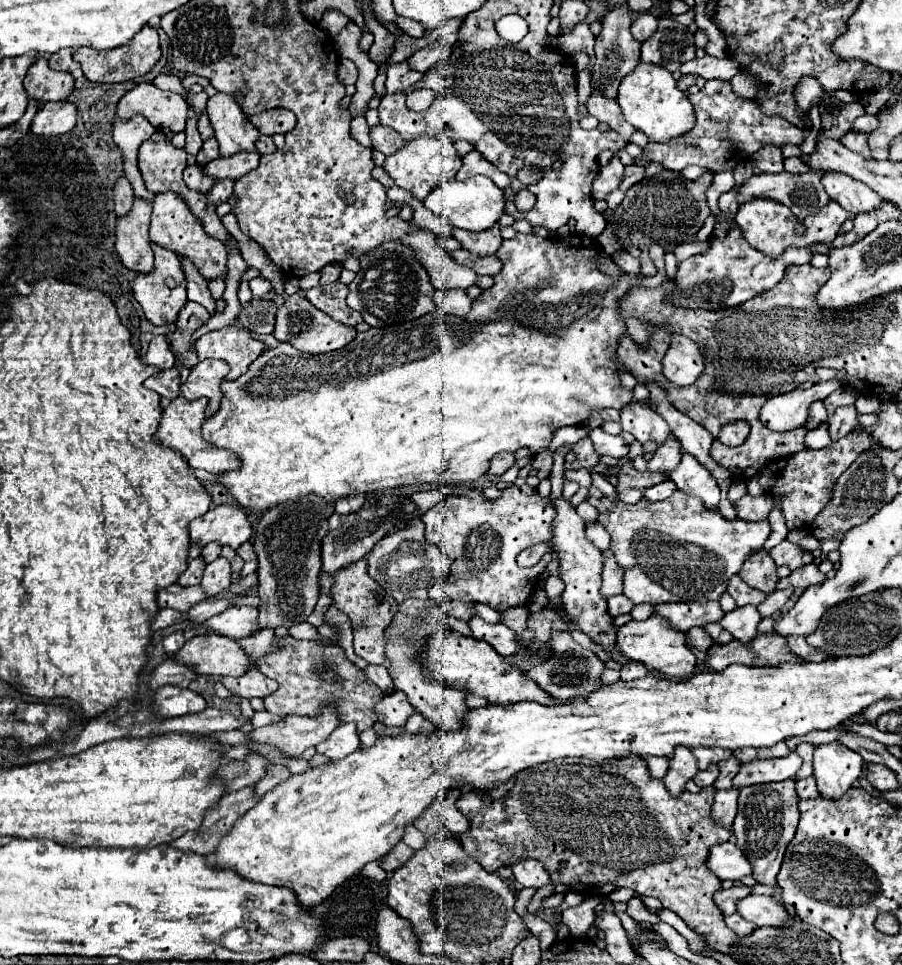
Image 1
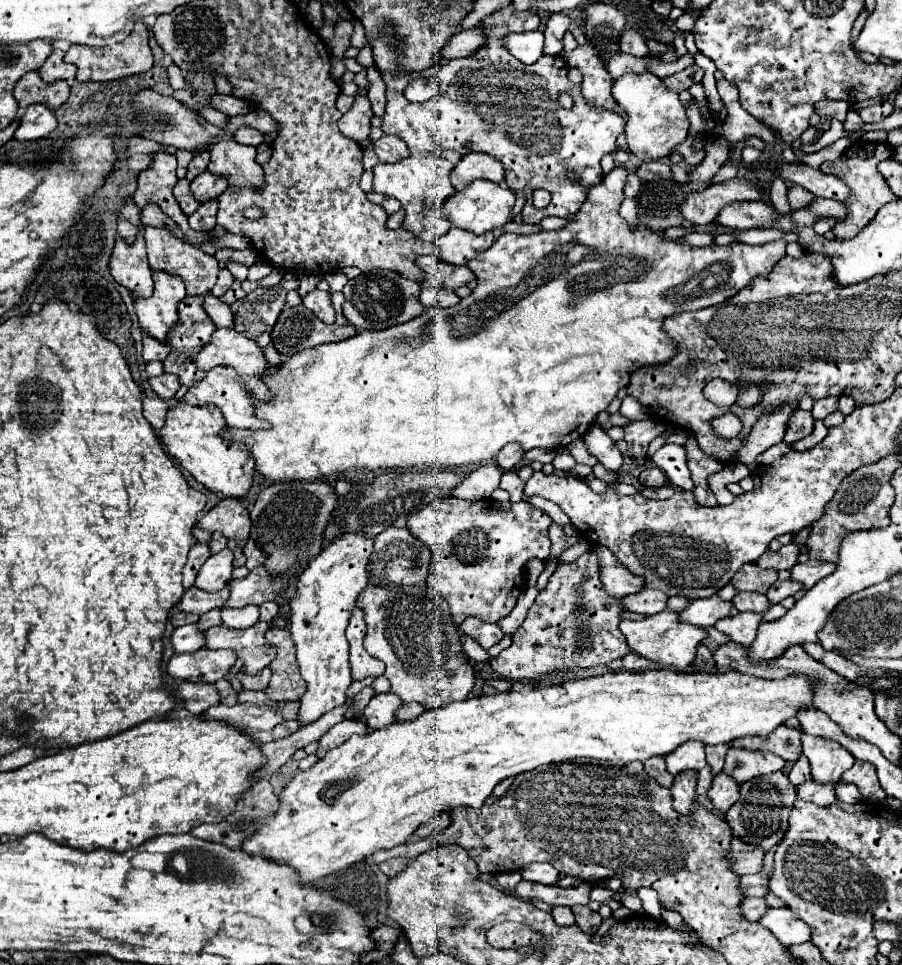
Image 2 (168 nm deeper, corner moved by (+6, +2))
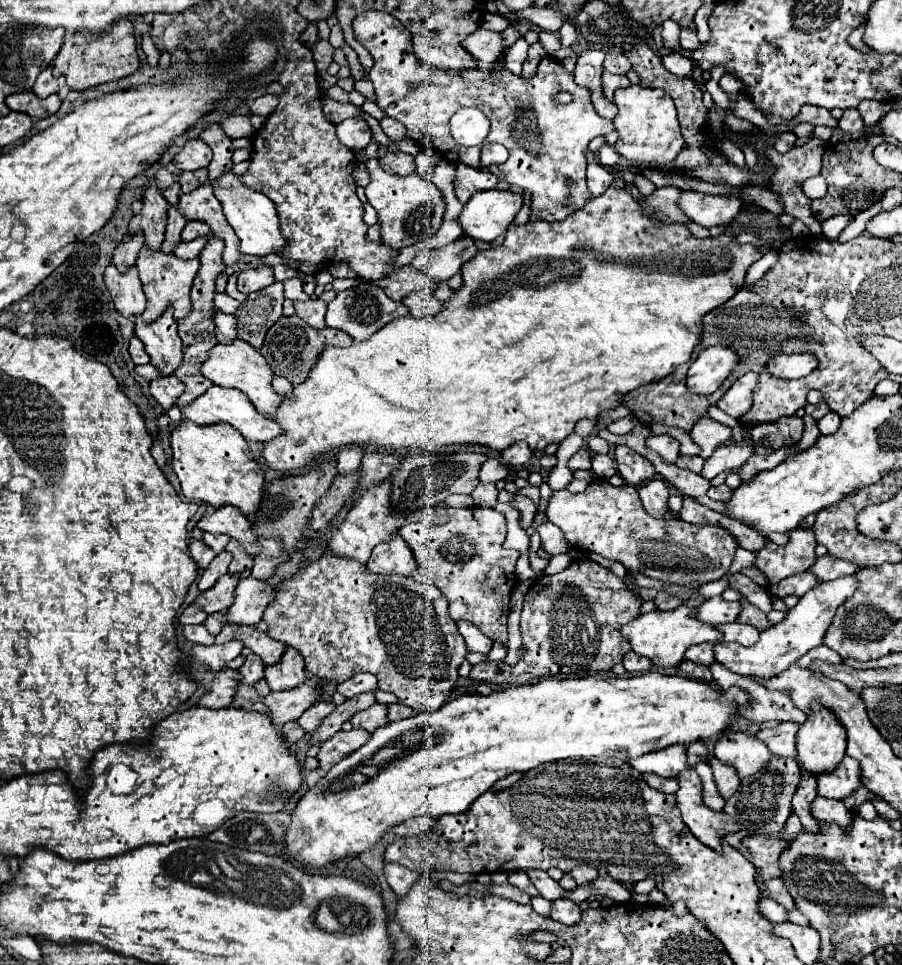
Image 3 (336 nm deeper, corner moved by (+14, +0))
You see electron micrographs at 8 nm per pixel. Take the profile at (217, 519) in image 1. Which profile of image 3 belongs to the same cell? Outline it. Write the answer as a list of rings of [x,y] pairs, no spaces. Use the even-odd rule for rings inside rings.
[[[223,505],[215,509],[211,515],[205,515],[197,523],[197,527],[209,533],[227,533],[231,539],[239,541],[247,553],[259,553],[259,541],[257,535],[251,531],[251,523],[233,505]]]

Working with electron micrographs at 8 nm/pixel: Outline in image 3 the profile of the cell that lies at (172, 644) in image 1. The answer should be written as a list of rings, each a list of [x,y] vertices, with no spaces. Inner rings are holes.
[[[185,625],[183,627],[183,637],[189,643],[199,643],[199,645],[213,645],[213,641],[215,641],[215,637],[209,635],[203,625]]]

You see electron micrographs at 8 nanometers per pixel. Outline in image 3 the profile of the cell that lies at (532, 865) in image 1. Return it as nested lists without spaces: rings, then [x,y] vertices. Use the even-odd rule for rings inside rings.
[[[533,869],[533,871],[527,871],[527,875],[529,875],[531,883],[537,887],[537,891],[539,891],[541,897],[545,897],[549,901],[555,901],[555,899],[559,899],[559,897],[565,895],[565,889],[561,889],[559,883],[553,881],[545,871]]]

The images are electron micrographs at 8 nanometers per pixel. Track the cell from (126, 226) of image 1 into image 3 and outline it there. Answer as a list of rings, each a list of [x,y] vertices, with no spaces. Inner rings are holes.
[[[111,263],[105,269],[105,285],[113,297],[115,309],[125,317],[135,317],[145,311],[145,293],[137,275],[137,267],[129,267],[125,273],[119,273]]]

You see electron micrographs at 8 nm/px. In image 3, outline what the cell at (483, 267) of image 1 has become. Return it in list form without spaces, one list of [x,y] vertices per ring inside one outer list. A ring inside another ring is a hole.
[[[405,265],[405,267],[399,267],[391,277],[379,279],[377,285],[383,287],[385,293],[393,301],[401,301],[407,293],[411,293],[415,289],[431,289],[431,291],[435,291],[439,283],[433,283],[429,277],[421,275],[421,271],[417,271],[415,267]]]

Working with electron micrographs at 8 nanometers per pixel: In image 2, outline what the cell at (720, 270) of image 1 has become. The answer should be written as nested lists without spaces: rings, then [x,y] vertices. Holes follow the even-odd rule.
[[[623,167],[613,169],[609,175],[601,179],[595,189],[589,191],[589,197],[581,211],[573,215],[573,219],[559,231],[539,231],[531,235],[513,235],[503,233],[491,249],[485,253],[479,253],[467,267],[477,277],[477,287],[473,293],[459,301],[459,305],[441,309],[441,307],[429,307],[423,311],[423,315],[403,323],[395,325],[383,331],[361,331],[351,339],[345,339],[341,343],[325,343],[317,345],[313,349],[307,349],[303,353],[293,355],[291,359],[283,361],[279,369],[267,369],[263,375],[263,381],[267,387],[275,393],[273,401],[261,403],[255,401],[255,413],[261,419],[267,419],[273,427],[265,431],[231,431],[225,429],[225,439],[243,441],[257,463],[257,471],[269,479],[303,479],[303,481],[315,481],[321,479],[321,475],[339,475],[345,471],[371,471],[379,473],[383,469],[417,469],[428,467],[433,469],[461,469],[473,463],[493,461],[495,455],[505,447],[505,443],[519,443],[525,451],[529,449],[557,449],[567,445],[573,439],[579,439],[585,435],[587,427],[595,421],[597,413],[605,411],[605,407],[617,397],[617,391],[629,383],[629,375],[635,369],[641,367],[659,367],[675,357],[677,347],[671,341],[662,326],[665,318],[677,315],[681,311],[697,311],[703,307],[719,305],[727,301],[729,297],[737,295],[745,285],[749,285],[757,275],[767,275],[773,265],[785,257],[787,242],[783,239],[767,243],[767,245],[747,245],[747,243],[731,243],[727,247],[711,245],[711,247],[693,247],[677,241],[667,241],[663,237],[663,231],[651,231],[643,223],[637,223],[631,227],[621,215],[619,205],[625,199],[623,197],[623,185],[627,179],[627,171]]]

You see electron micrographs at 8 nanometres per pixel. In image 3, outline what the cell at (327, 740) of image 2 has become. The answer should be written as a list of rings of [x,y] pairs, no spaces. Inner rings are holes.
[[[351,729],[351,731],[339,731],[329,741],[321,743],[321,749],[317,753],[321,773],[327,773],[337,761],[341,761],[351,751],[359,749],[367,739],[369,733],[365,729]]]

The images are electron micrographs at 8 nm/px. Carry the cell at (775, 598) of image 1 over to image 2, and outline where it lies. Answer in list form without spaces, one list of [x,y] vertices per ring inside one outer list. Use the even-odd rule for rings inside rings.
[[[787,579],[787,581],[775,581],[773,587],[771,587],[769,593],[767,593],[767,599],[769,599],[771,603],[781,603],[785,597],[795,595],[795,593],[801,591],[801,589],[803,589],[803,585],[797,583],[797,581],[793,581],[793,579]]]

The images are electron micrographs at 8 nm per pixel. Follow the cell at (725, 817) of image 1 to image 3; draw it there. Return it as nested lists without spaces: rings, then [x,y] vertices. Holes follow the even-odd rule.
[[[715,757],[709,761],[711,769],[713,769],[713,777],[715,777],[715,783],[717,783],[717,791],[723,799],[729,799],[735,791],[737,791],[737,785],[739,785],[739,777],[735,775],[735,771],[723,763],[719,763]]]

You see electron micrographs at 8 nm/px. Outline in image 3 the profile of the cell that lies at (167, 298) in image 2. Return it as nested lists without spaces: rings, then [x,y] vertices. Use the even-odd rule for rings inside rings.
[[[169,307],[169,311],[165,311],[165,315],[161,315],[161,319],[155,319],[153,323],[145,323],[141,315],[137,315],[135,335],[143,341],[145,351],[151,357],[151,365],[155,365],[161,375],[173,375],[183,357],[177,323],[173,319],[173,307]]]

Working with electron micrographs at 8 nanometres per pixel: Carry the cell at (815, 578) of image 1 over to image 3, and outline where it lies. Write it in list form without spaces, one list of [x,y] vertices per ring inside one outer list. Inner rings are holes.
[[[823,555],[813,563],[809,573],[813,573],[819,581],[831,581],[831,579],[837,579],[837,577],[843,577],[843,575],[851,575],[857,569],[859,567],[855,563],[841,561],[837,557],[833,557],[833,555]]]

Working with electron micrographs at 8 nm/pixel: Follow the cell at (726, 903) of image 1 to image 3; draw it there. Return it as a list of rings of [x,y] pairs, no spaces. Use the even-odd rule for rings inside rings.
[[[781,879],[765,881],[765,883],[763,883],[761,893],[763,893],[763,891],[767,891],[767,897],[769,897],[769,899],[773,899],[773,901],[777,901],[777,903],[779,903],[779,905],[783,905],[785,909],[795,909],[793,897],[787,893],[787,889],[785,889],[785,885],[783,885],[783,881],[781,881]]]

